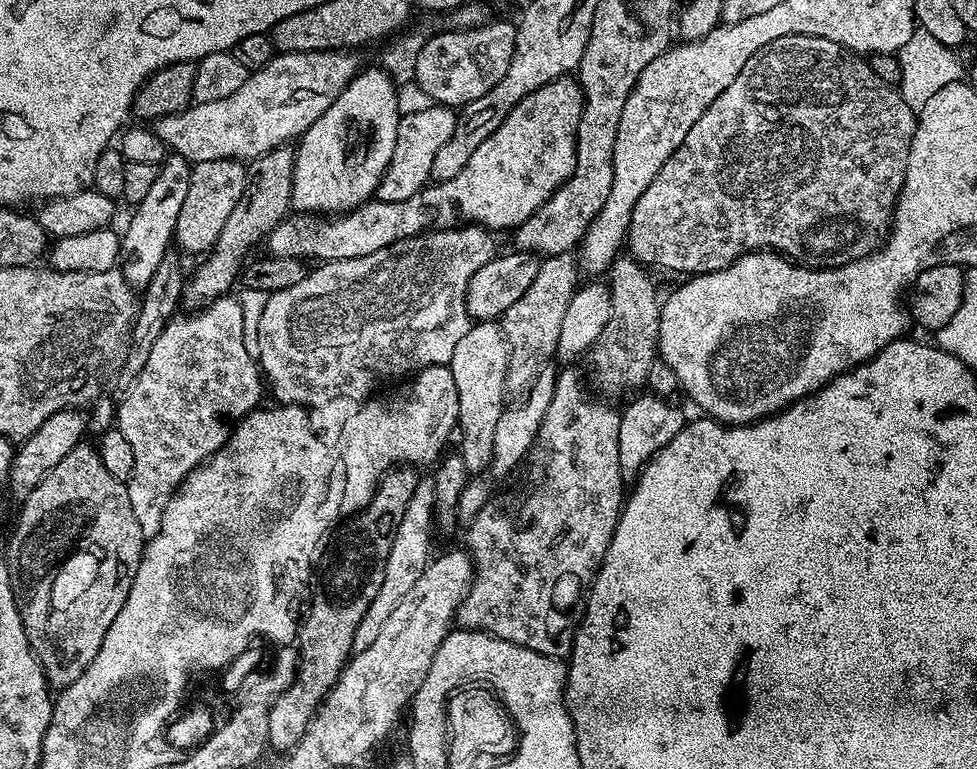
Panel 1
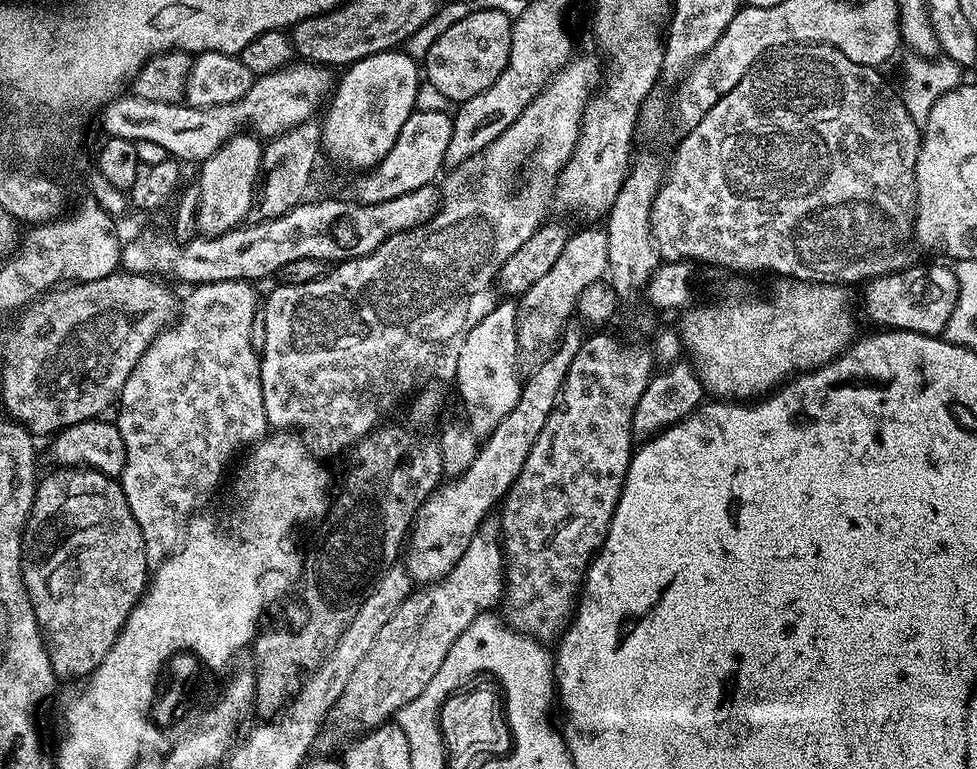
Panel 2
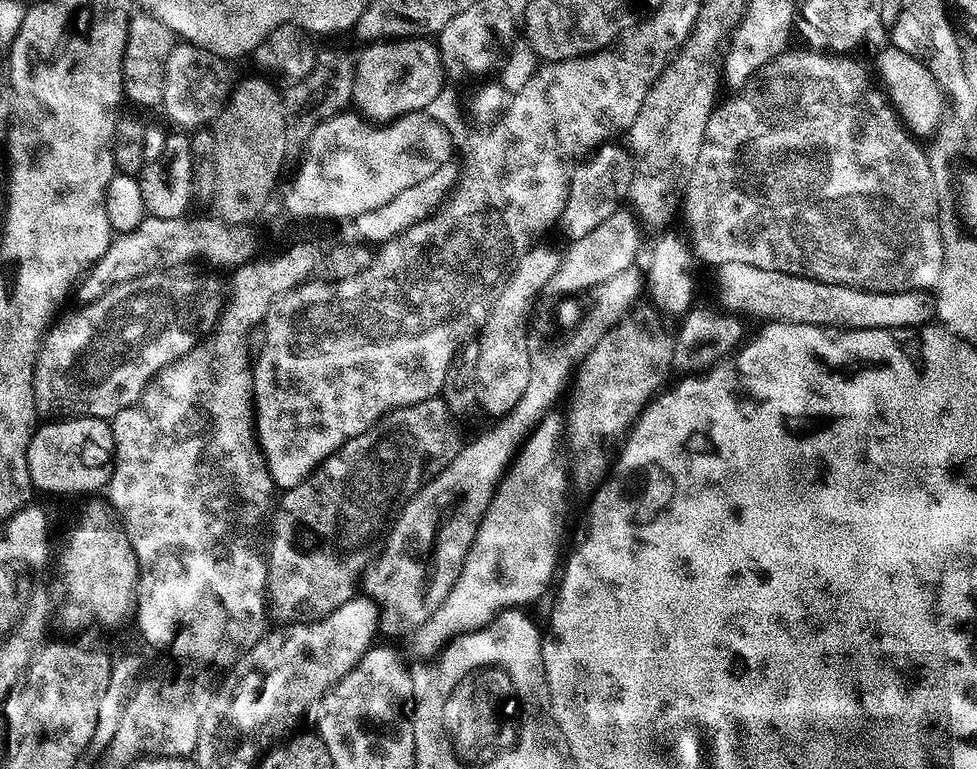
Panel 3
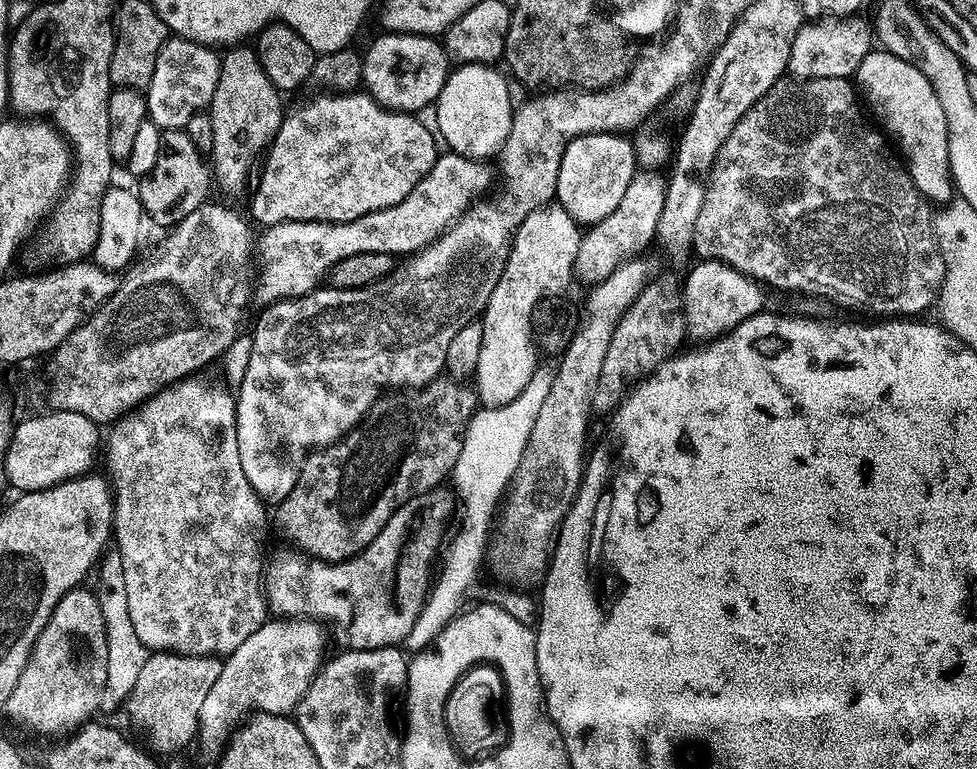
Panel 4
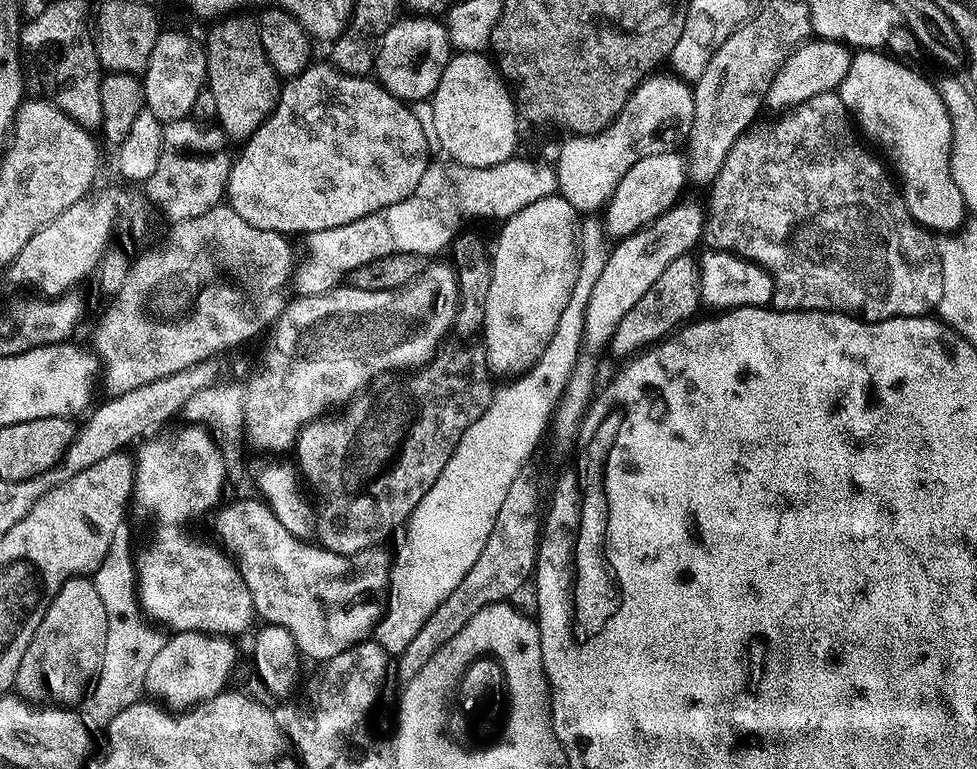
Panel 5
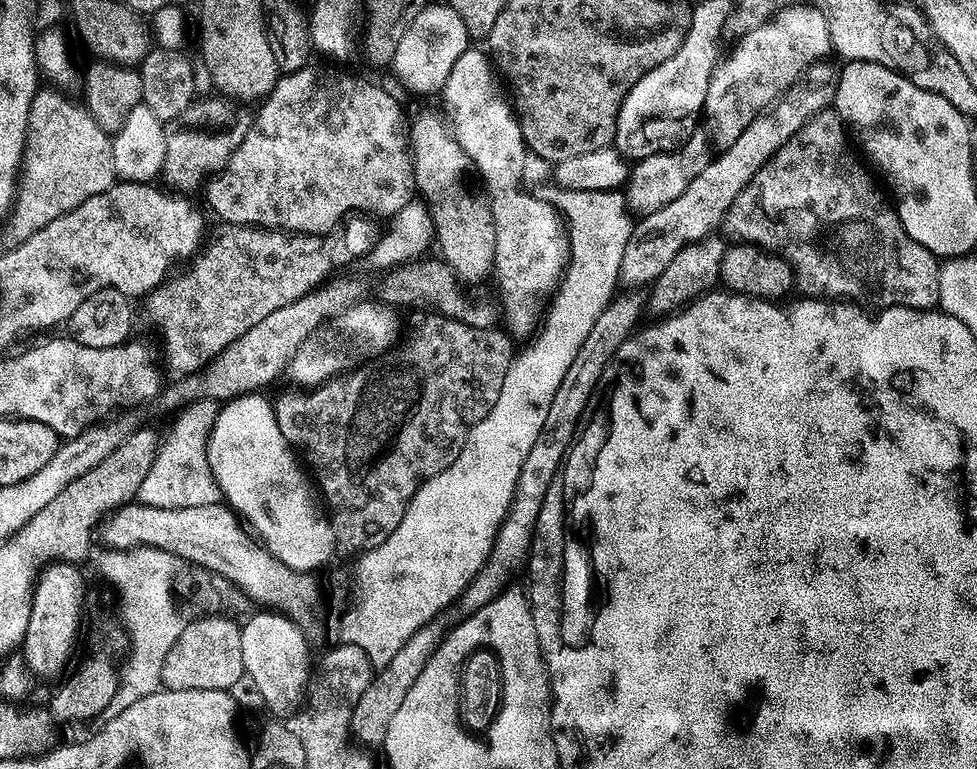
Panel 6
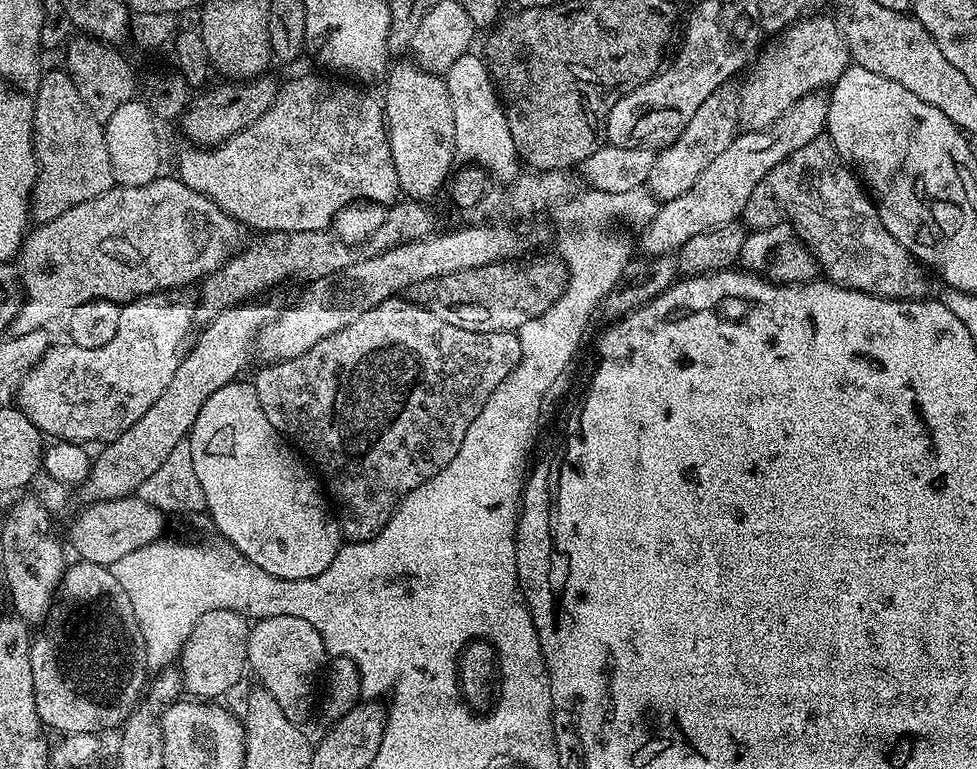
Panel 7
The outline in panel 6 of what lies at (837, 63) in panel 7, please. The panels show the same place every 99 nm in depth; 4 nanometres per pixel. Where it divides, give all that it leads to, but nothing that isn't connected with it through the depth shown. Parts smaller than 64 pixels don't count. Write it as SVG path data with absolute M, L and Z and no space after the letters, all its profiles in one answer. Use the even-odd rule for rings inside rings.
M794 2L788 8L780 8L771 20L757 23L755 26L757 28L750 29L733 46L729 56L727 53L717 63L708 83L702 116L706 124L708 120L709 133L707 132L707 135L710 137L711 147L716 150L723 150L732 145L738 138L738 134L742 134L742 130L750 126L750 122L754 122L756 117L765 110L771 109L777 103L778 98L799 81L810 64L823 61L827 57L824 55L833 51L826 18L822 18L822 10L818 10L810 2L804 2L804 4Z

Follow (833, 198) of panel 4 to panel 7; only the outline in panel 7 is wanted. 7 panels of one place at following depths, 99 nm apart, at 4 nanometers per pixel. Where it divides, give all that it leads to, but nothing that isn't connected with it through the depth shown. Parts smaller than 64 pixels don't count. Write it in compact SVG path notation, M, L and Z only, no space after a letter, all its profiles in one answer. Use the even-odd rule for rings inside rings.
M827 135L806 142L802 150L794 150L790 158L766 174L754 186L742 220L752 230L788 224L833 284L883 300L922 300L929 295L924 265L882 226L869 193L840 159Z

